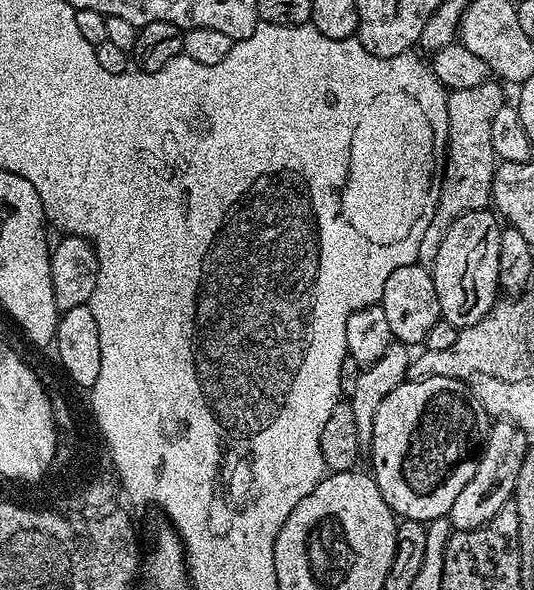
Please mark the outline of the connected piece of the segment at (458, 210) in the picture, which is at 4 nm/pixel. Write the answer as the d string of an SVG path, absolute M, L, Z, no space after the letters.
M488 79L477 87L452 89L448 92L449 131L445 157L449 163L442 166L443 185L441 181L437 189L434 220L439 221L439 225L428 224L427 229L421 234L417 242L420 262L434 262L437 251L441 247L441 239L445 239L447 229L462 213L474 209L486 209L492 204L491 188L497 158L489 134L493 127L493 115L497 115L497 111L501 111L501 107L505 104L502 88L504 89L502 84Z

